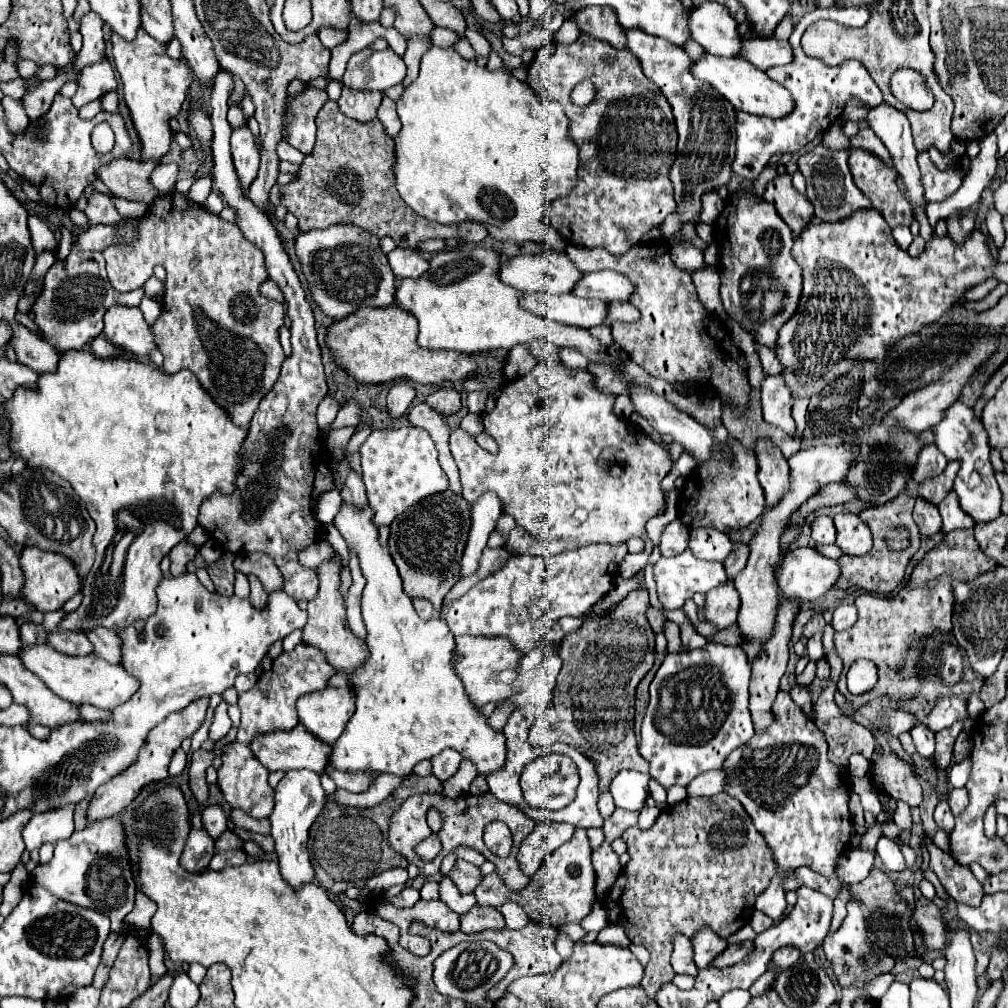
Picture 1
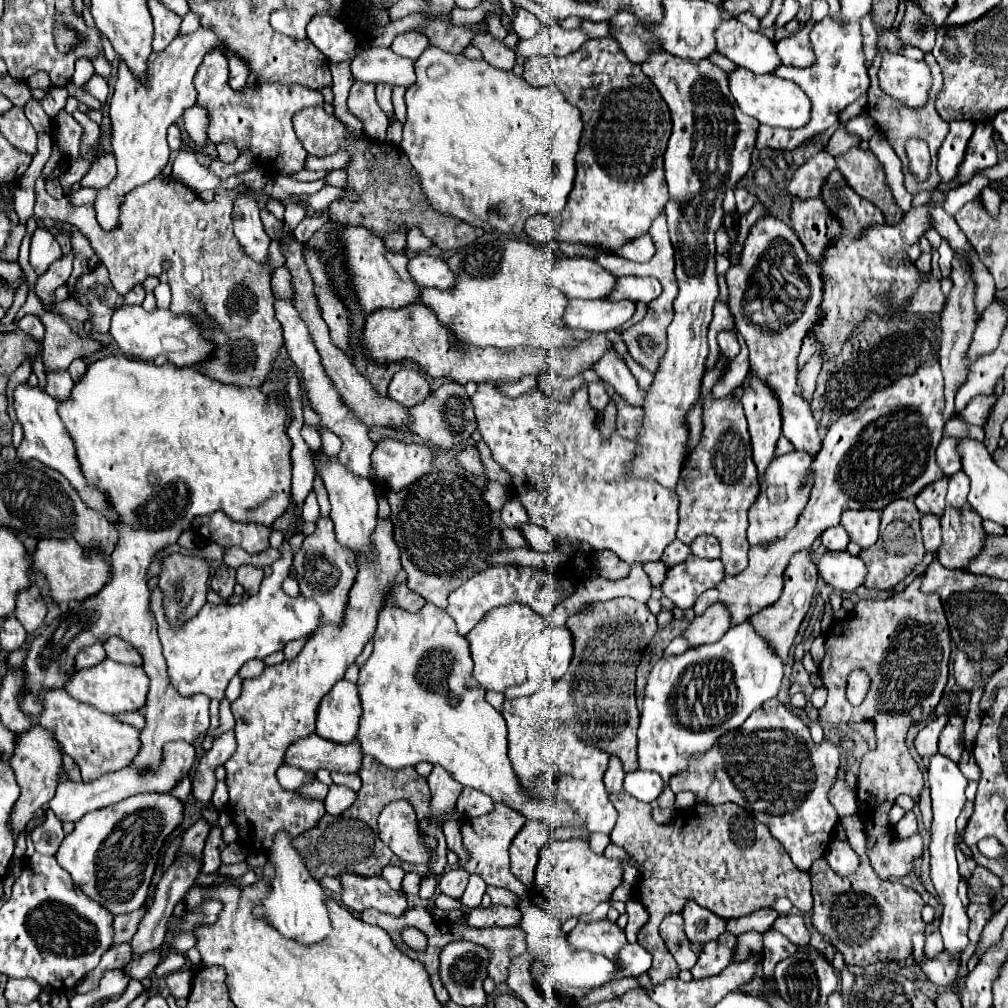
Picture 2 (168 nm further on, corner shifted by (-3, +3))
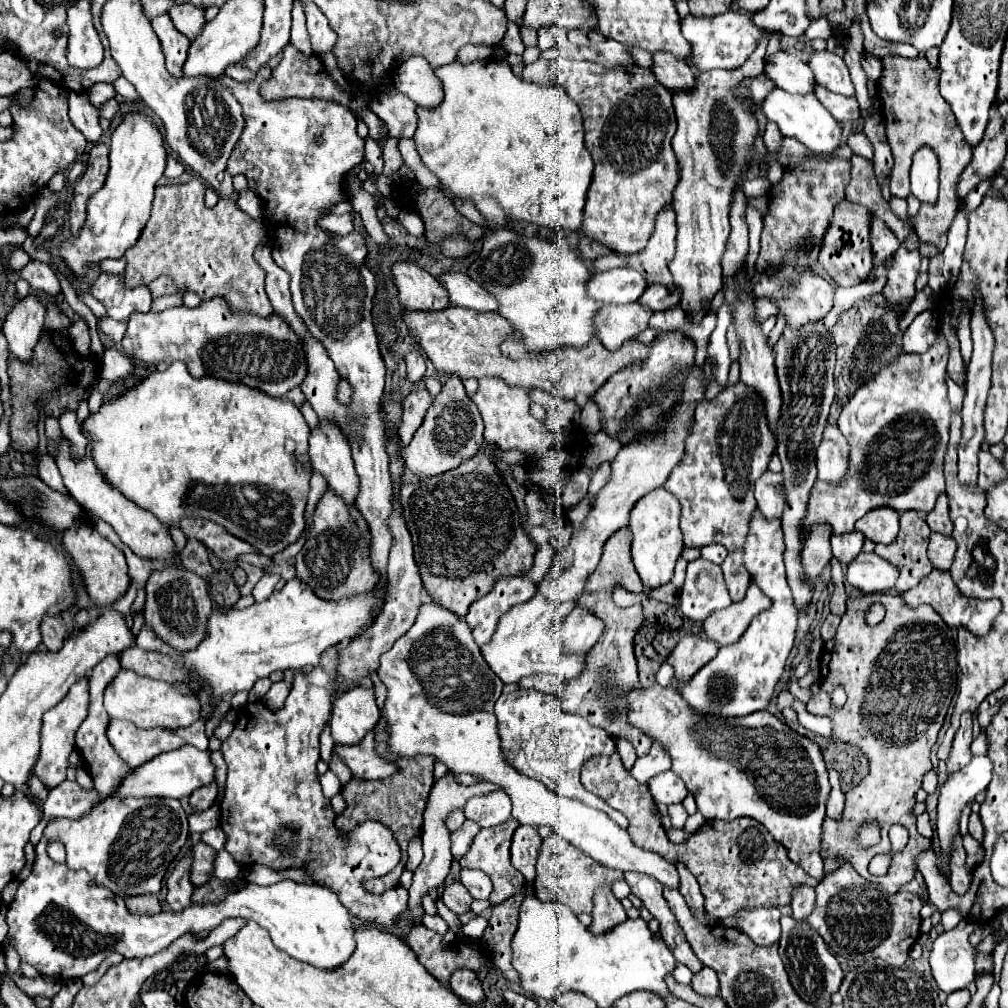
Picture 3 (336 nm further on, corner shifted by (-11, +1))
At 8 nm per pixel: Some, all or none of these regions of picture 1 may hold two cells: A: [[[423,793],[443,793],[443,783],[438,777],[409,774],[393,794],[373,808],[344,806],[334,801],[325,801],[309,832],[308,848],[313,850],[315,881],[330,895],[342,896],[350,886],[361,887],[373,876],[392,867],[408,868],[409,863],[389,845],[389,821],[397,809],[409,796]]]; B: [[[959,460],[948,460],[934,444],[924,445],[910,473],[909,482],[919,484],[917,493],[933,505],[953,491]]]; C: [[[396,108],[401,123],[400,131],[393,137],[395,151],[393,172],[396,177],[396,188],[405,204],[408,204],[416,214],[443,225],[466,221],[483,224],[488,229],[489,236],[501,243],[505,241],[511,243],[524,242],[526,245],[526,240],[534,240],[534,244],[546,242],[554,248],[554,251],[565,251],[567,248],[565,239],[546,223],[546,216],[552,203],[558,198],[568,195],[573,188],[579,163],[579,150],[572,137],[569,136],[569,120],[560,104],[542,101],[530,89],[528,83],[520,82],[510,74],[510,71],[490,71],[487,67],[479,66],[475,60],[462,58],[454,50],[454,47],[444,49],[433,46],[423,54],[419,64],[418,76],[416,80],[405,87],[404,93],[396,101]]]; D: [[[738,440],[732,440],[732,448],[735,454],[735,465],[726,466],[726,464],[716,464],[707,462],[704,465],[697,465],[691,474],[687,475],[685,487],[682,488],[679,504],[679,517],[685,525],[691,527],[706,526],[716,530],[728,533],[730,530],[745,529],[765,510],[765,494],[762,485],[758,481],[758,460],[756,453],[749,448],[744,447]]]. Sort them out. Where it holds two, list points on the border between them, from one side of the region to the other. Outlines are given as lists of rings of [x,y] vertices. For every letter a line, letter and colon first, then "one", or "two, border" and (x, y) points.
A: one
B: two, border (949, 460), (939, 473), (926, 478), (919, 485)
C: one
D: one

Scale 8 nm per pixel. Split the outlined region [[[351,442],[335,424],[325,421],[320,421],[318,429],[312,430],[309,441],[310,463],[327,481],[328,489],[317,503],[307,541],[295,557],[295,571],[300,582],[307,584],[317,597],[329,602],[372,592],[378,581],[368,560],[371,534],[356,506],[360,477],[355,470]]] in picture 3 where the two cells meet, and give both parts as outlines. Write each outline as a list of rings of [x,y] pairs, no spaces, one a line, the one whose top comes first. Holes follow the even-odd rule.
[[[320,421],[318,429],[311,432],[308,455],[314,471],[320,473],[335,496],[341,497],[348,508],[356,506],[360,491],[360,477],[355,470],[350,440],[335,424]]]
[[[330,488],[322,496],[312,517],[313,525],[307,541],[295,557],[296,578],[307,584],[317,597],[329,602],[372,592],[378,575],[368,560],[371,534],[367,522],[363,520],[357,506],[348,508]]]

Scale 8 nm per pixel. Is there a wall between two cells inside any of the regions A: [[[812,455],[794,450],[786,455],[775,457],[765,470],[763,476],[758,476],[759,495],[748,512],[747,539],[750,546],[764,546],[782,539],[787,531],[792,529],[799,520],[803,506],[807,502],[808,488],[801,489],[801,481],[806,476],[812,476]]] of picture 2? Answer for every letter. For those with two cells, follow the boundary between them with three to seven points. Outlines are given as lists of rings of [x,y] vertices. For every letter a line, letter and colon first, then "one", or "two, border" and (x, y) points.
A: one

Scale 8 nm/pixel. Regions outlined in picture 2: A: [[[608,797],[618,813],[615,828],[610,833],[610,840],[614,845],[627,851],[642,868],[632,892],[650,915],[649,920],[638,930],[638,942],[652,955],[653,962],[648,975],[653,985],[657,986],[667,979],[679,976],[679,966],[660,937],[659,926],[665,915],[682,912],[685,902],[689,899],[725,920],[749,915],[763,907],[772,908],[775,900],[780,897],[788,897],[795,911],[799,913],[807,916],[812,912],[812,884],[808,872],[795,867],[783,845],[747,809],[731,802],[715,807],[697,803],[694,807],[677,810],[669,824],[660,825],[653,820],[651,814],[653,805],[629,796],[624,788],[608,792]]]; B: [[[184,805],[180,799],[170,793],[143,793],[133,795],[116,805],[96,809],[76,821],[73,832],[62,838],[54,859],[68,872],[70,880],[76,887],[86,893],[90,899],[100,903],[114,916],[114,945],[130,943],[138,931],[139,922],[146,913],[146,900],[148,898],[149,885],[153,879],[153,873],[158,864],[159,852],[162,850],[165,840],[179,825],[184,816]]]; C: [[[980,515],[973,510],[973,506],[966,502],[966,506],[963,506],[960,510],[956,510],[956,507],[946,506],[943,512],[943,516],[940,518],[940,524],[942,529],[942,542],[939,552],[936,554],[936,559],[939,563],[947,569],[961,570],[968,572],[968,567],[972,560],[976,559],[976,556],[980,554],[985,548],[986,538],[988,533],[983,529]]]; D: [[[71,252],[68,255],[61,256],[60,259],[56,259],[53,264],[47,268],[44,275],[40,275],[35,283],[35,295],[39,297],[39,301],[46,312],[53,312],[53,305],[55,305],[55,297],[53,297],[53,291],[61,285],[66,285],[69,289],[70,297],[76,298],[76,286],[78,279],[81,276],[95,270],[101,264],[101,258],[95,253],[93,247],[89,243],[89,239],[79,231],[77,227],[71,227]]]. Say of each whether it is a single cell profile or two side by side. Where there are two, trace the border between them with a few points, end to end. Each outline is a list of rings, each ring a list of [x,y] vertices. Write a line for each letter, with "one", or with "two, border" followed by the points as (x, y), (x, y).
A: one
B: two, border (145, 902), (128, 913), (120, 913), (114, 916)
C: one
D: two, border (71, 251), (71, 269), (66, 284)

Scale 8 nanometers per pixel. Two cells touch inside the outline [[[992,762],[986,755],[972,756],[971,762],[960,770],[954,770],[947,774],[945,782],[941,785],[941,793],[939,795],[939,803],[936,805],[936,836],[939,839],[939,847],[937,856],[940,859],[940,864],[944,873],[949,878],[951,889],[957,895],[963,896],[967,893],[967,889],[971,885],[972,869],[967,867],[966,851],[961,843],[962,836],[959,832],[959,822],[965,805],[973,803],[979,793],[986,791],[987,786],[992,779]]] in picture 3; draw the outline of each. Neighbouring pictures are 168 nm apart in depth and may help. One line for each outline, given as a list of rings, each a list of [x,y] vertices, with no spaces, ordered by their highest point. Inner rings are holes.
[[[986,755],[972,756],[971,762],[969,762],[968,765],[960,770],[954,770],[948,773],[946,776],[947,779],[945,779],[945,782],[940,787],[939,803],[936,805],[937,821],[935,830],[937,839],[939,839],[939,847],[936,854],[938,859],[940,859],[941,867],[947,877],[949,875],[951,861],[953,860],[954,841],[960,836],[959,819],[961,819],[963,809],[965,809],[965,805],[973,803],[979,793],[987,790],[987,786],[989,786],[992,779],[992,770],[992,762]]]
[[[958,836],[954,841],[954,853],[951,866],[949,868],[949,883],[951,889],[957,895],[963,896],[967,893],[967,889],[971,885],[972,869],[967,867],[966,851],[961,843],[962,836]]]

